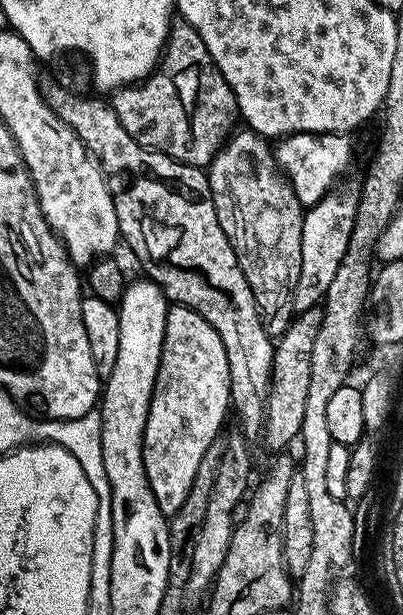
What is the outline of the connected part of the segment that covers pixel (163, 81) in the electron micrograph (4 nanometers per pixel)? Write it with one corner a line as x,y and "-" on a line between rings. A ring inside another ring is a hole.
182,21
172,22
159,66
146,79
120,87
109,102
117,121
133,141
194,167
206,168
210,164
232,134
235,119
237,123
231,86
215,68
201,33

